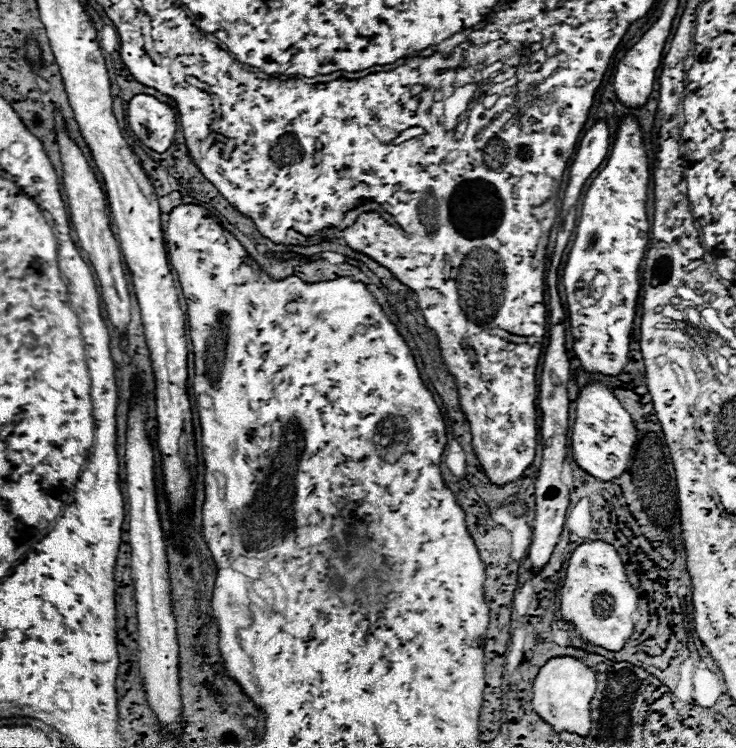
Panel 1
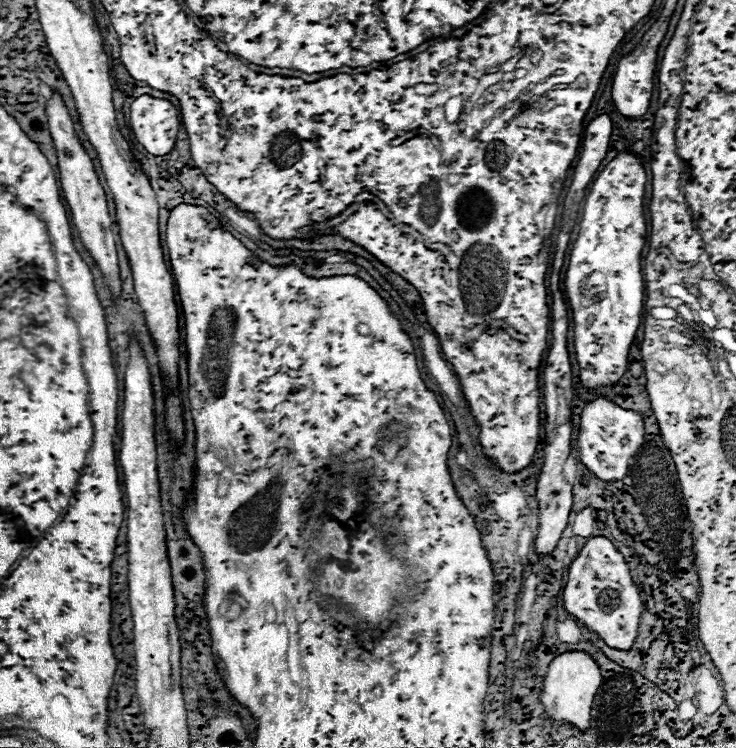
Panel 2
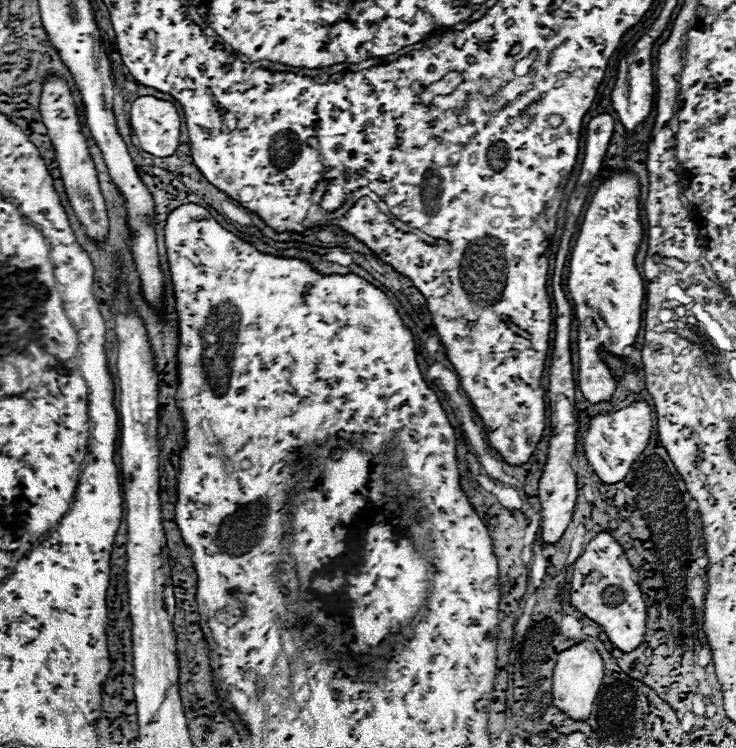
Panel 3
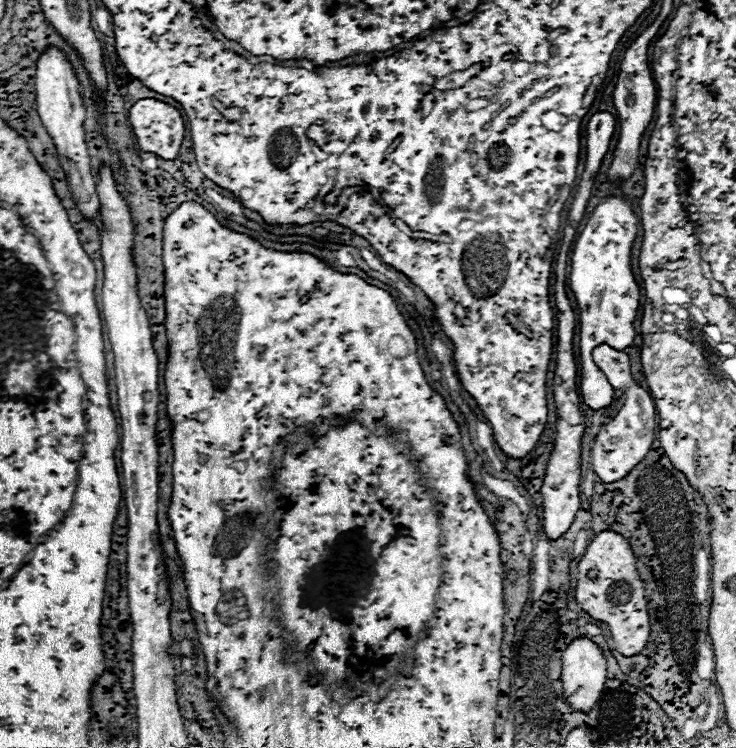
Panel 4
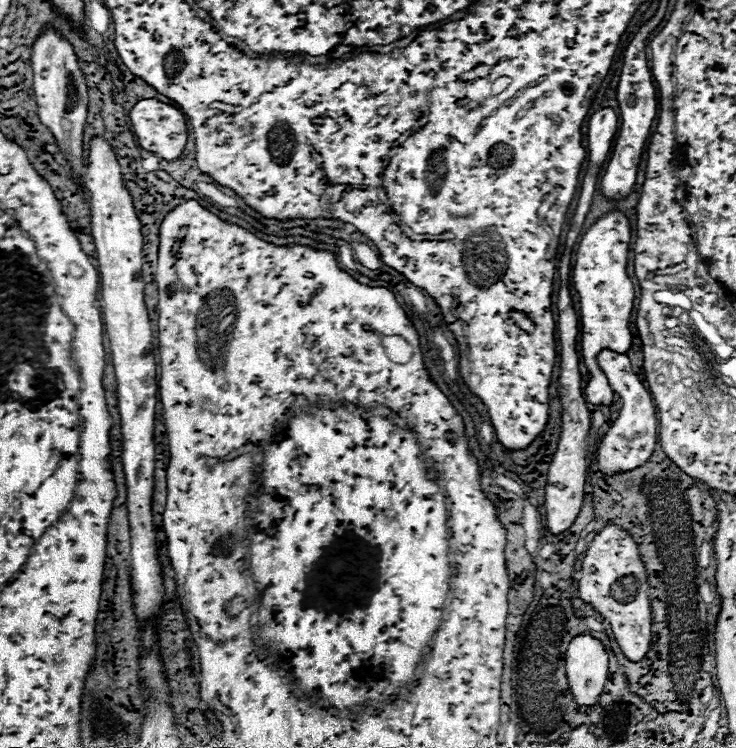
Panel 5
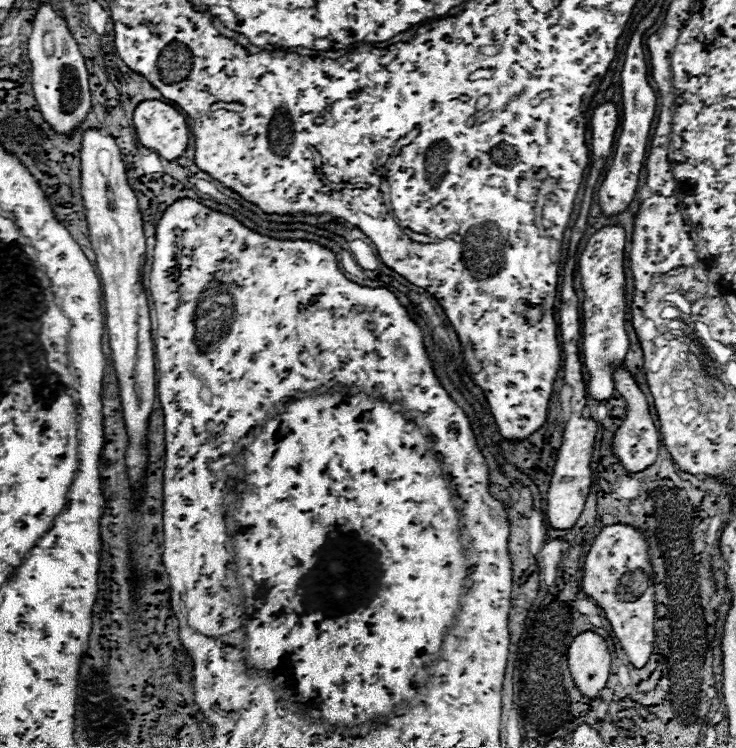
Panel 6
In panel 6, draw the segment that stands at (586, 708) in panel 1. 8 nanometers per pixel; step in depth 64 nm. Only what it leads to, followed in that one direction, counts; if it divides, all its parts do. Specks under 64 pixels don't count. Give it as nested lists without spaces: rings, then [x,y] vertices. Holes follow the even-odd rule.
[[[594,632],[578,634],[568,648],[568,670],[578,692],[590,700],[606,686],[610,676],[610,652],[602,636]]]

